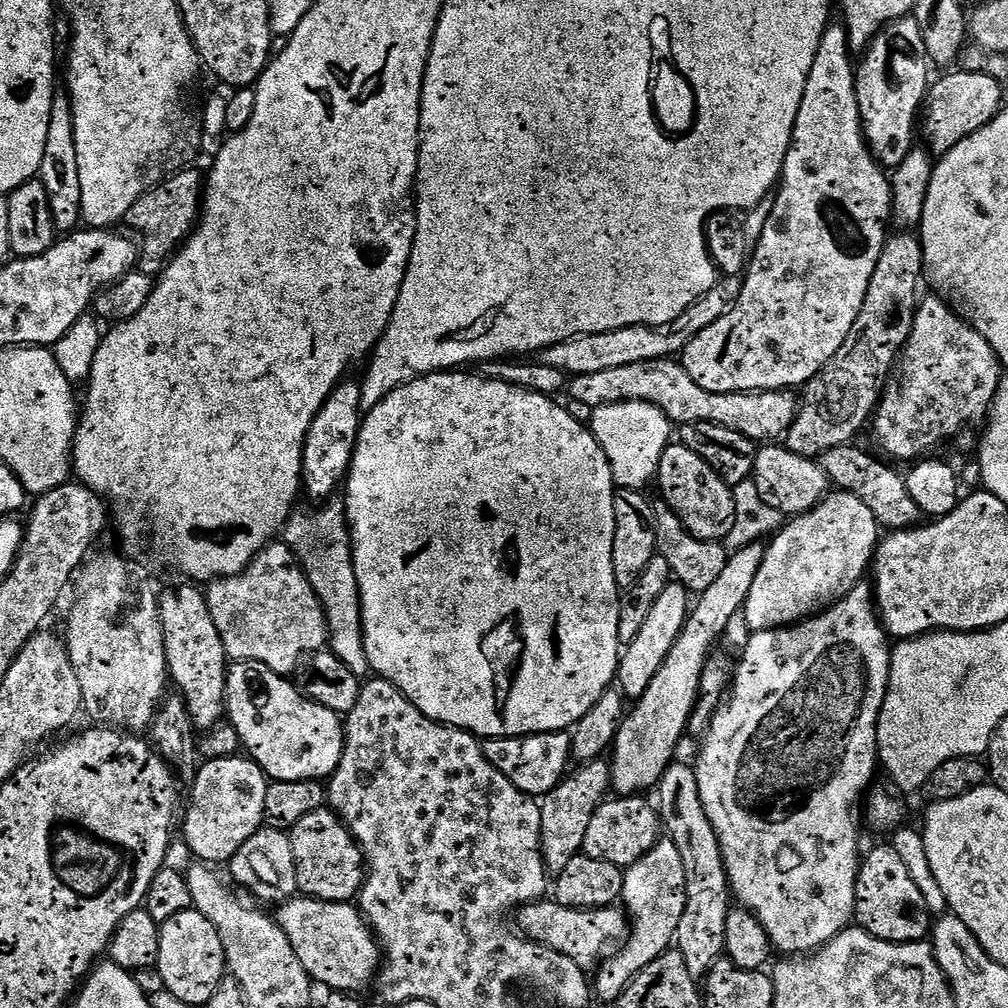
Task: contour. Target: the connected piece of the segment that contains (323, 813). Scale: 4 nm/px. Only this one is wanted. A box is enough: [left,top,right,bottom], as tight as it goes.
[290,806,366,902]

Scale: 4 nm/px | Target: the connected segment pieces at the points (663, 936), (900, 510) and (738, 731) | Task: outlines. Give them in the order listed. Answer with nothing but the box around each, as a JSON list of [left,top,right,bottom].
[[594,839,687,1006],[818,443,922,530],[694,580,892,954]]

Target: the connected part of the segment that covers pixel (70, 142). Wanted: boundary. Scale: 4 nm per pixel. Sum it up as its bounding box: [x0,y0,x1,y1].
[38,91,82,234]

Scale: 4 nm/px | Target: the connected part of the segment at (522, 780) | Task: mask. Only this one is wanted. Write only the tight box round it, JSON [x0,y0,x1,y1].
[483,731,572,798]

